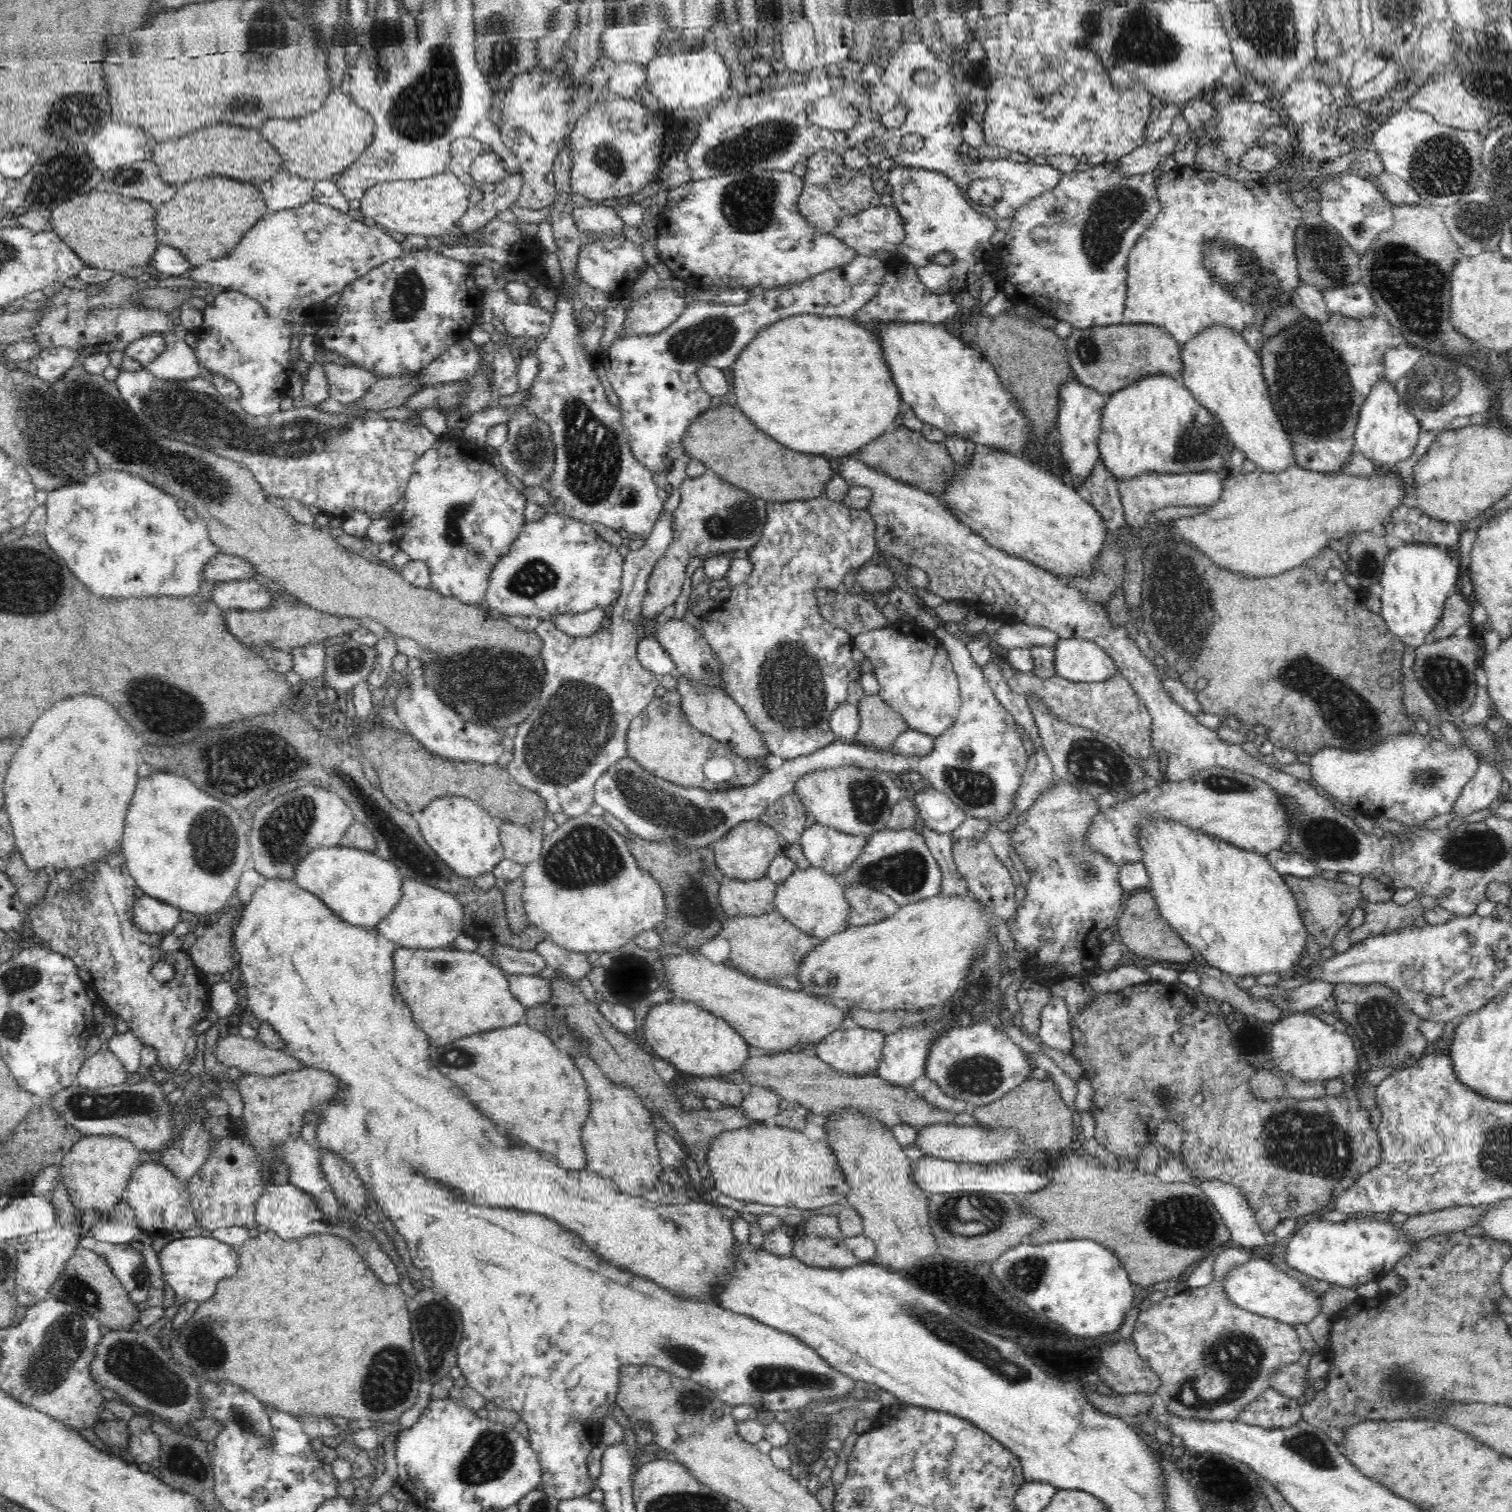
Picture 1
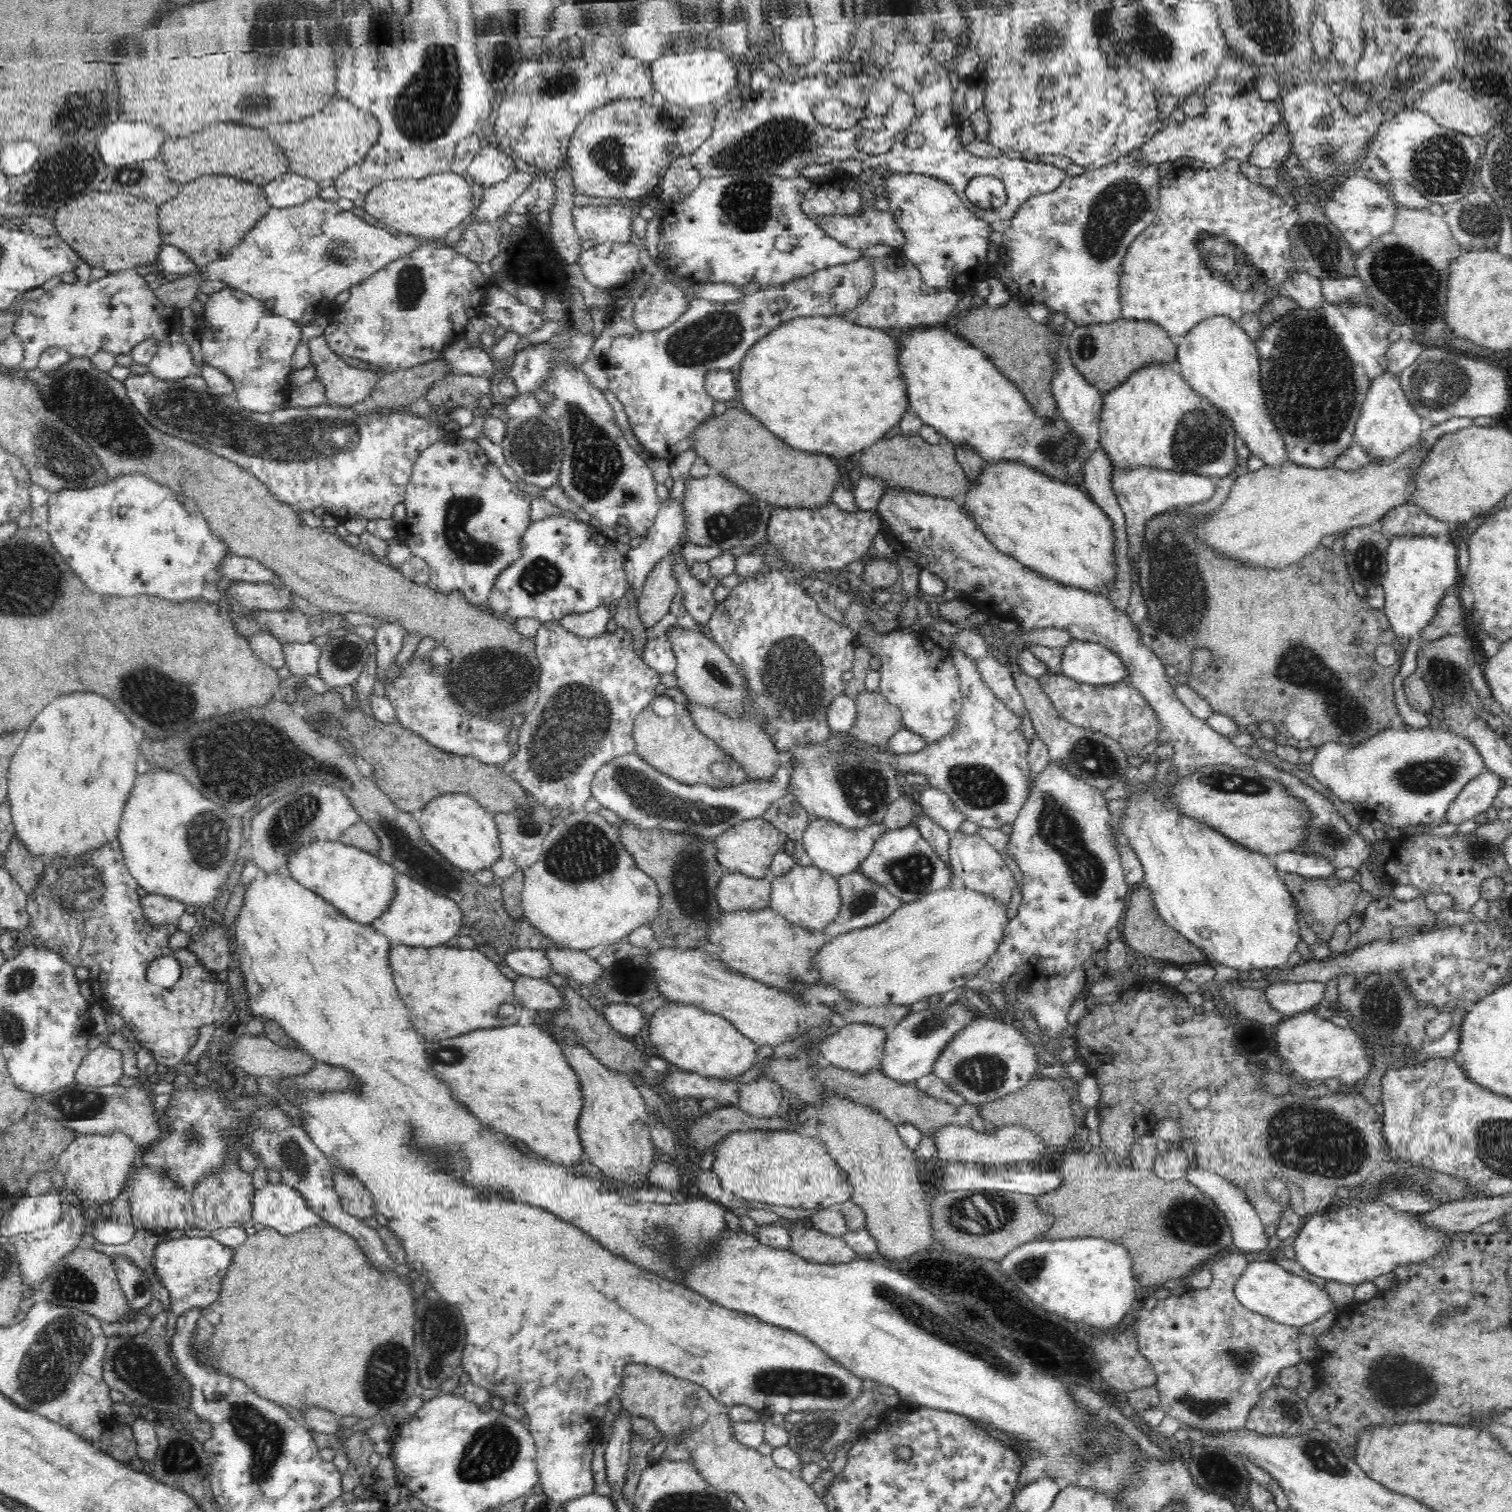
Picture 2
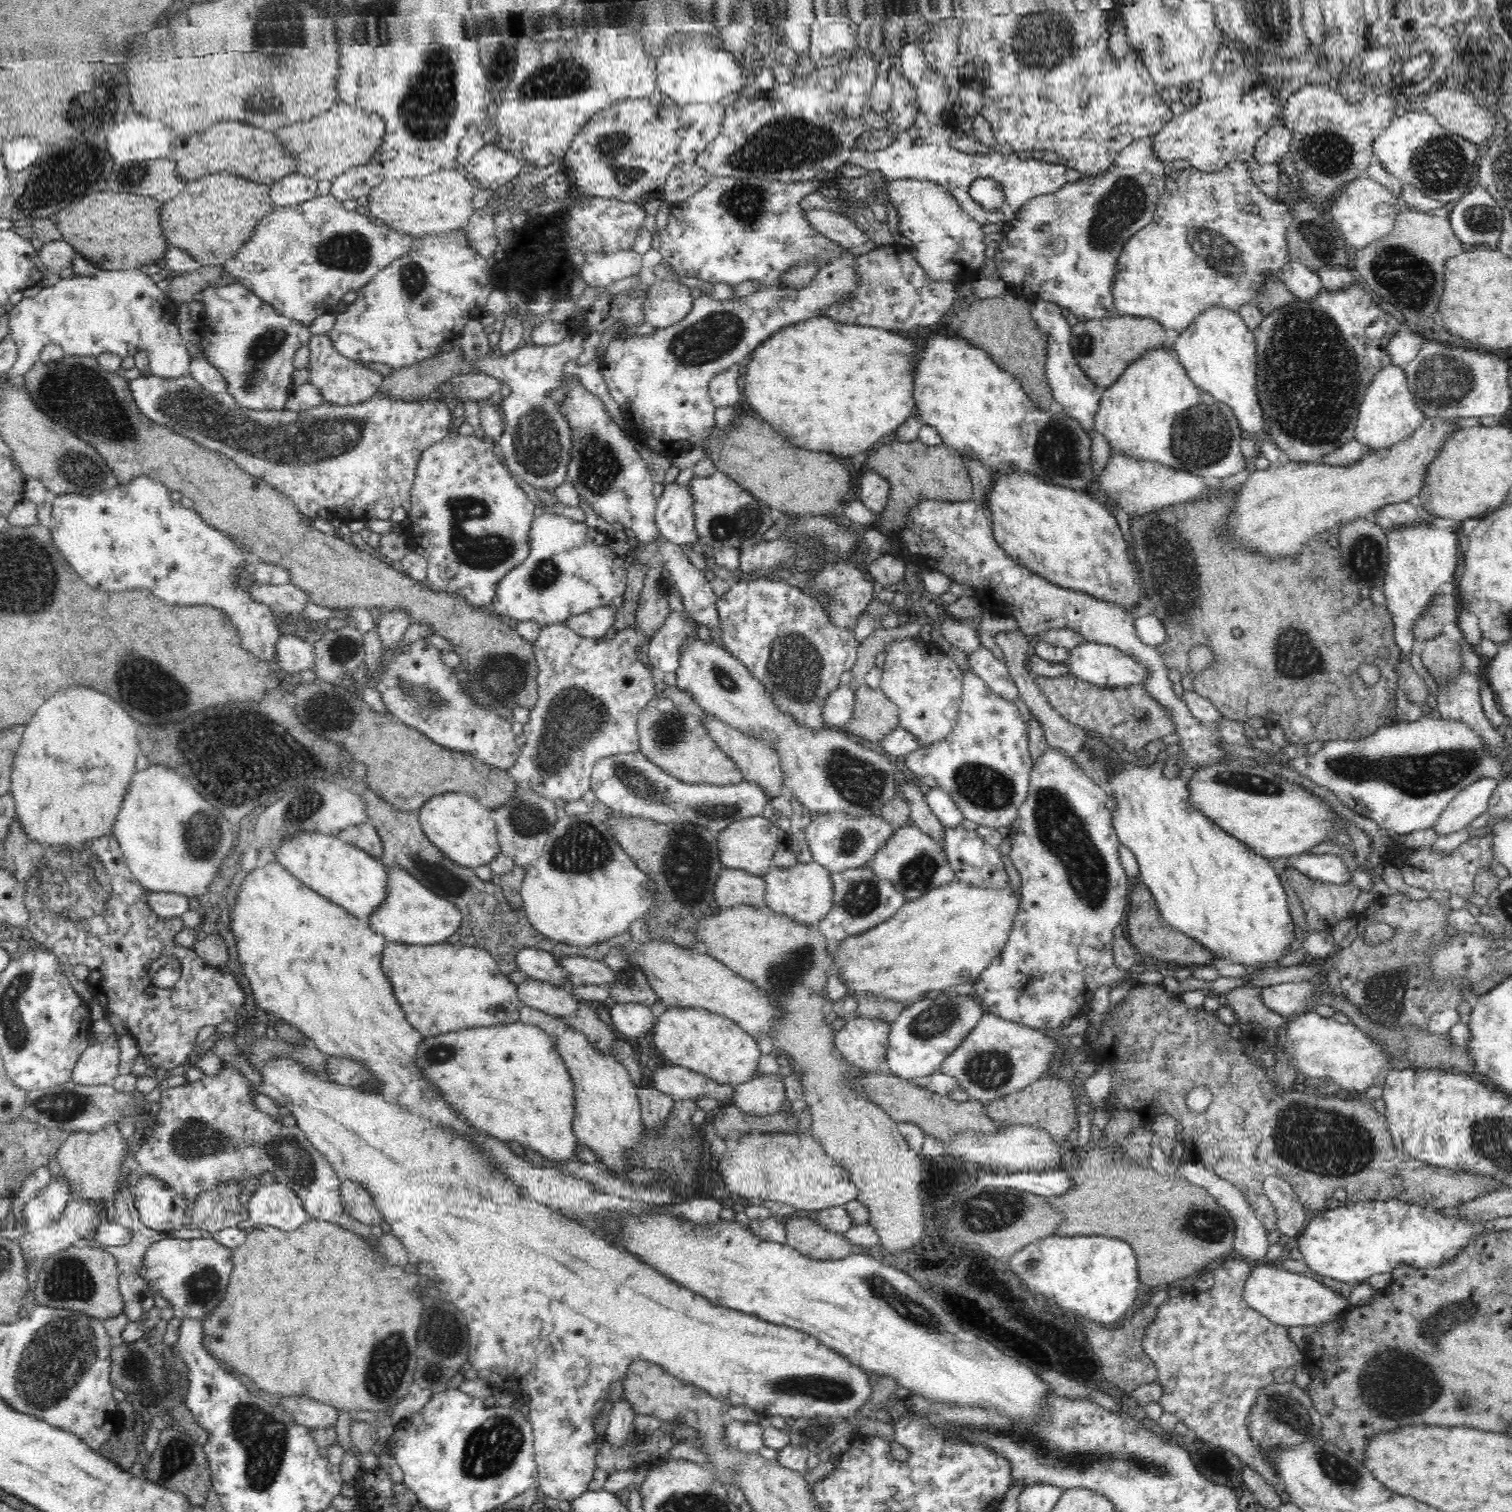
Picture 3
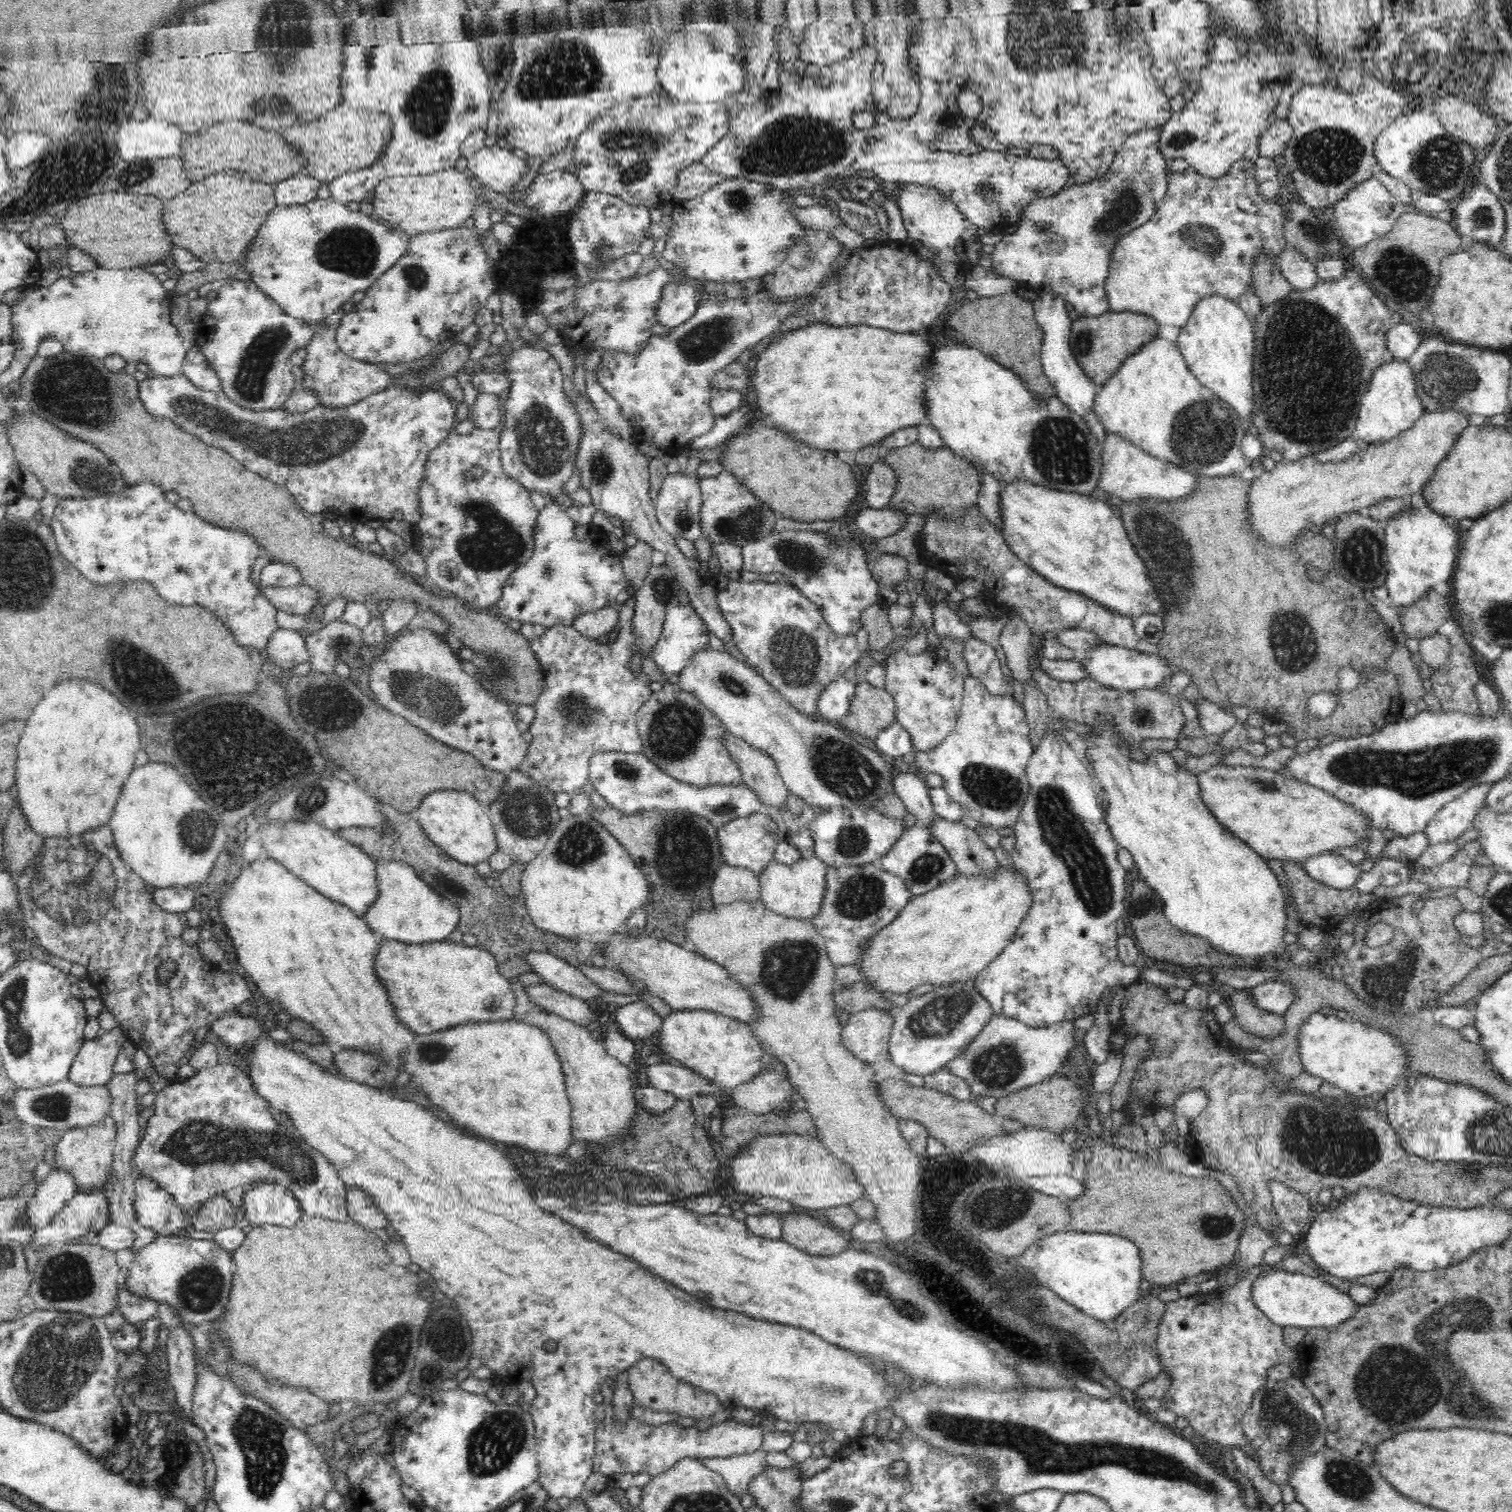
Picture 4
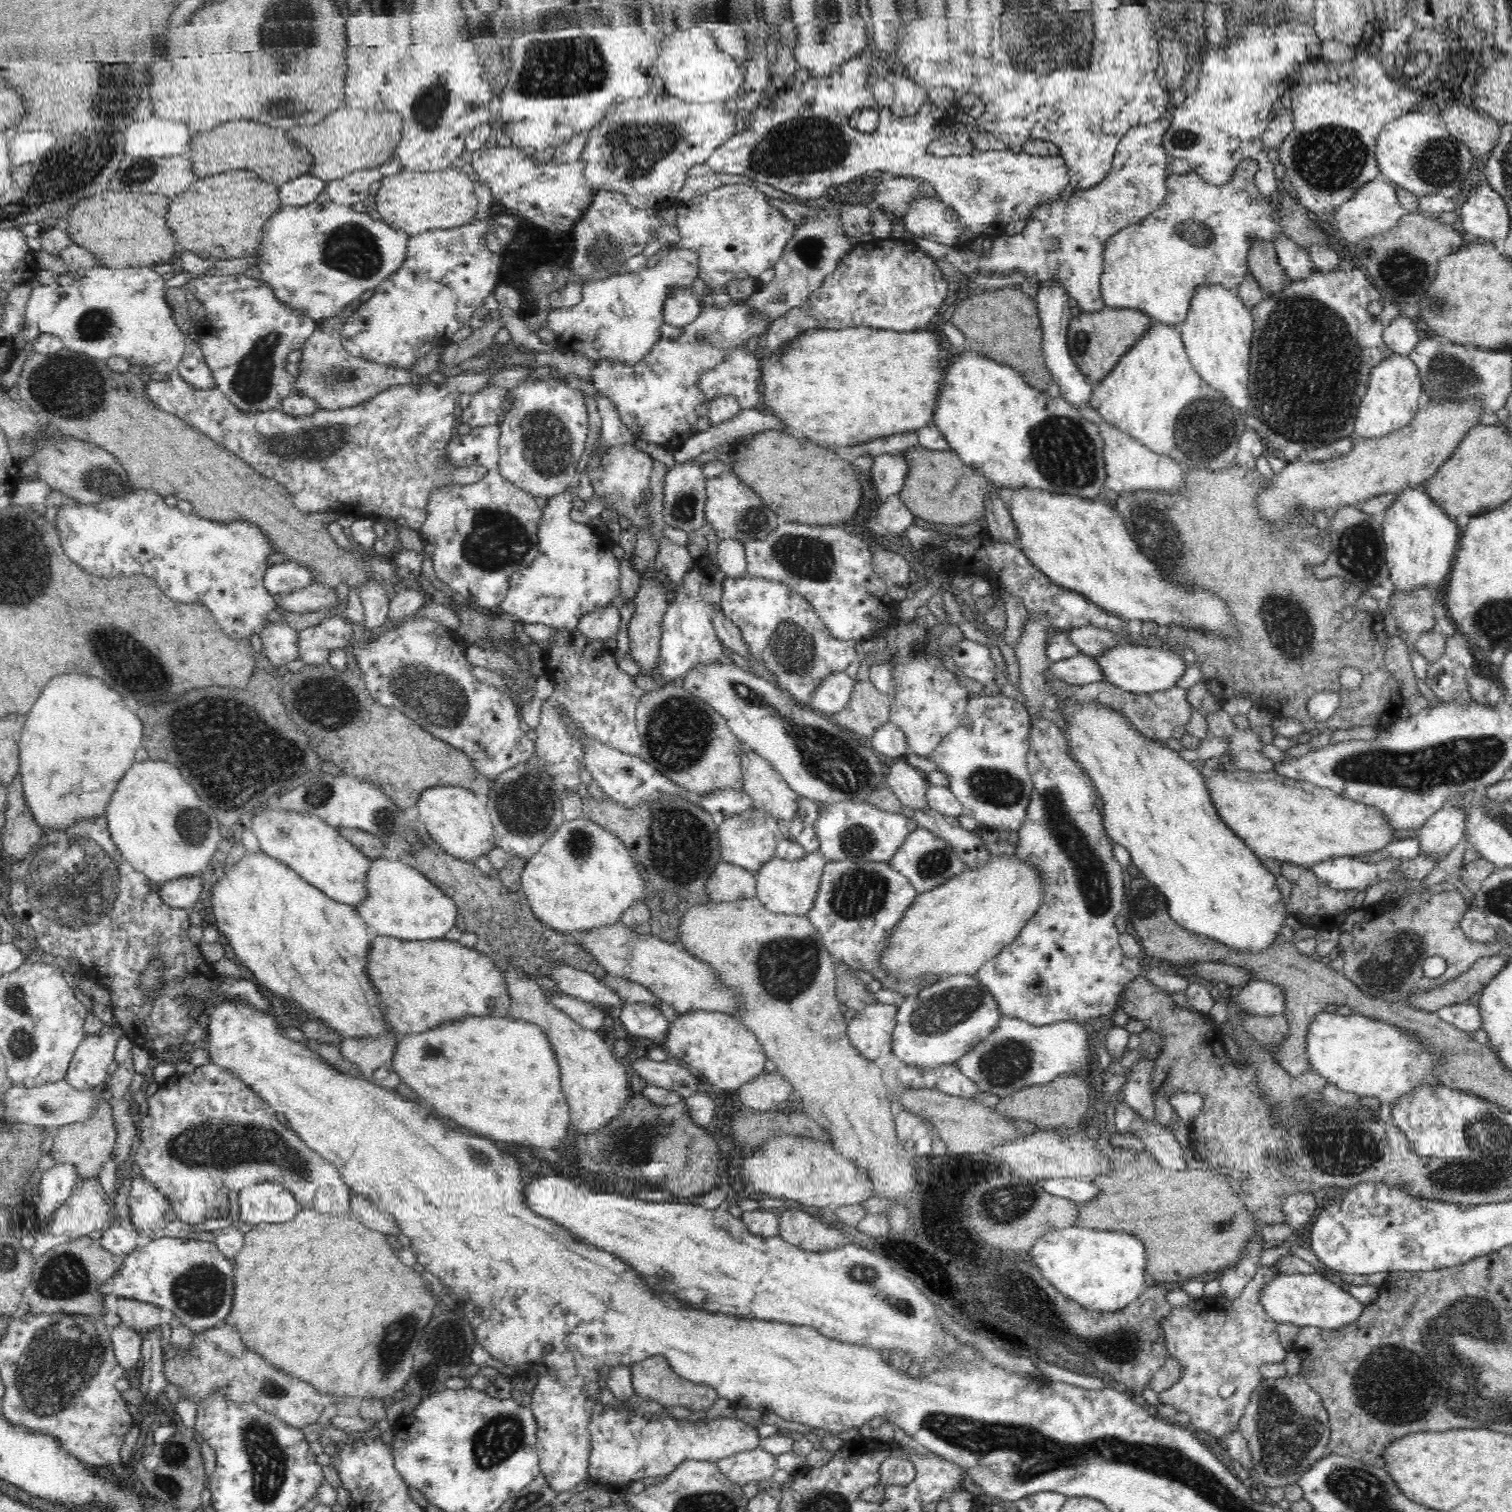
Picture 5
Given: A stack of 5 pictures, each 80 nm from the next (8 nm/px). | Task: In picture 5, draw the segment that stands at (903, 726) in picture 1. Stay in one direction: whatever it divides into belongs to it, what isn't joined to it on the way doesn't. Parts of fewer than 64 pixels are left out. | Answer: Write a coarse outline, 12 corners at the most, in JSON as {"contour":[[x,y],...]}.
{"contour":[[856,680],[846,706],[830,719],[854,735],[889,721],[894,697]]}

